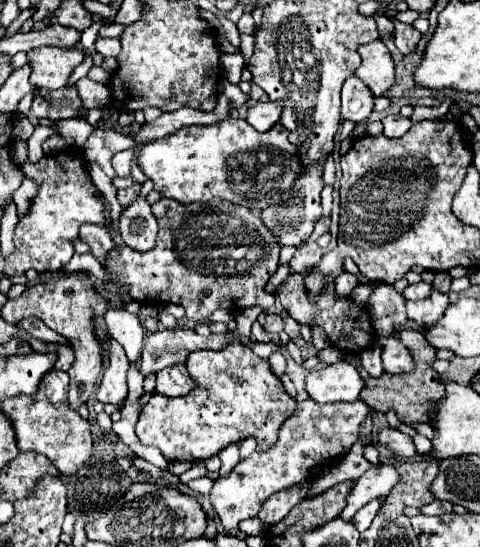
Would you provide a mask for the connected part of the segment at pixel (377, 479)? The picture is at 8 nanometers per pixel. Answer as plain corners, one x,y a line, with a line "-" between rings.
390,462
370,468
358,480
354,480
350,494
346,496
346,508
340,514
340,518
348,522
364,504
368,504
374,498
386,496
392,490
392,486
396,486
396,482
398,474

